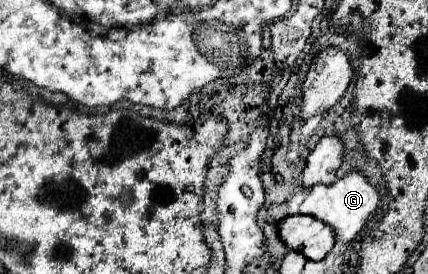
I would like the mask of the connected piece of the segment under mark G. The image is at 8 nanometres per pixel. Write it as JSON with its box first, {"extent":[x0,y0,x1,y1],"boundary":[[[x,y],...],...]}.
{"extent":[299,171,379,241],"boundary":[[[351,171],[345,177],[337,179],[333,185],[313,185],[307,197],[303,199],[299,213],[313,215],[323,223],[331,225],[337,233],[337,241],[351,241],[367,223],[367,219],[375,213],[379,203],[377,189],[369,183],[369,179],[361,171]]]}

